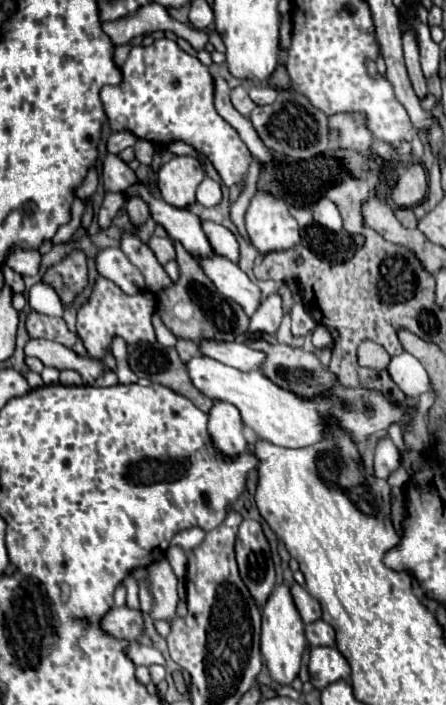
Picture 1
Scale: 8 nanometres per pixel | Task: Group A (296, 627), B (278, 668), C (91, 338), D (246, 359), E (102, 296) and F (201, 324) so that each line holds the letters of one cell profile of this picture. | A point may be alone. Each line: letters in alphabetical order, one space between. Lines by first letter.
A B
C E
D
F

